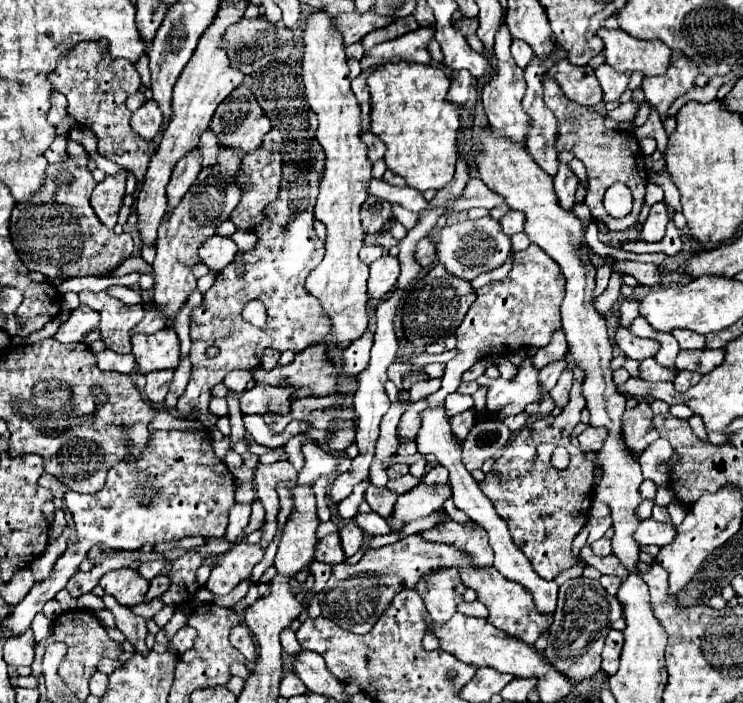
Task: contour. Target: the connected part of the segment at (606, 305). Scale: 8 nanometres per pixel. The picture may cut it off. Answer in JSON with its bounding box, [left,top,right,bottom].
[595,274,623,316]

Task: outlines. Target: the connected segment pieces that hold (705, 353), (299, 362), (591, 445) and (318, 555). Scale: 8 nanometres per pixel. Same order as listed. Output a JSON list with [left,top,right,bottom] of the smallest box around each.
[[677,350,725,374],[255,346,337,396],[579,426,607,450],[315,534,345,564]]

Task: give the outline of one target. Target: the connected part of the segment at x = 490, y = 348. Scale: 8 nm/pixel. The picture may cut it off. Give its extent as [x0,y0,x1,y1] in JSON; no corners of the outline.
[397,244,565,440]

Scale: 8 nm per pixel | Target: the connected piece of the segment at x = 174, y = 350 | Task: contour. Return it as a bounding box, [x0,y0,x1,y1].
[131,328,179,374]

